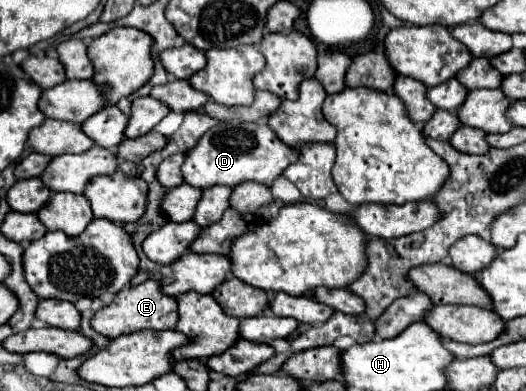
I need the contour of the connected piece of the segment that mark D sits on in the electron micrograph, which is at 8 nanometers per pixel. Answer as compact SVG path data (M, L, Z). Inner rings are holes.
M219 122L219 126L213 126L207 130L197 146L187 152L187 160L183 162L183 178L187 184L197 188L207 188L215 184L227 184L237 186L241 182L259 182L271 186L275 178L279 178L287 166L295 164L299 160L301 150L291 148L285 142L273 134L273 130L267 124L249 124L249 122Z

